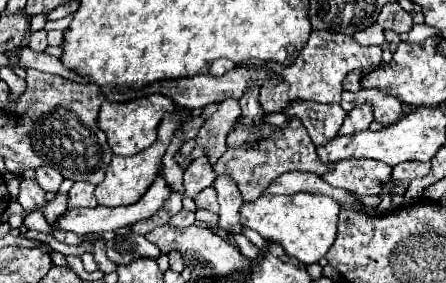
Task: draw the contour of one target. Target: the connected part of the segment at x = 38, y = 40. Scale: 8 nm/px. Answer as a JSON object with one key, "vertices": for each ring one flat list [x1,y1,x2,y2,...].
{"vertices":[[40,29,40,31,32,31,30,35,30,41,28,41,28,47,34,49,34,51,44,51,46,49,46,31]]}

